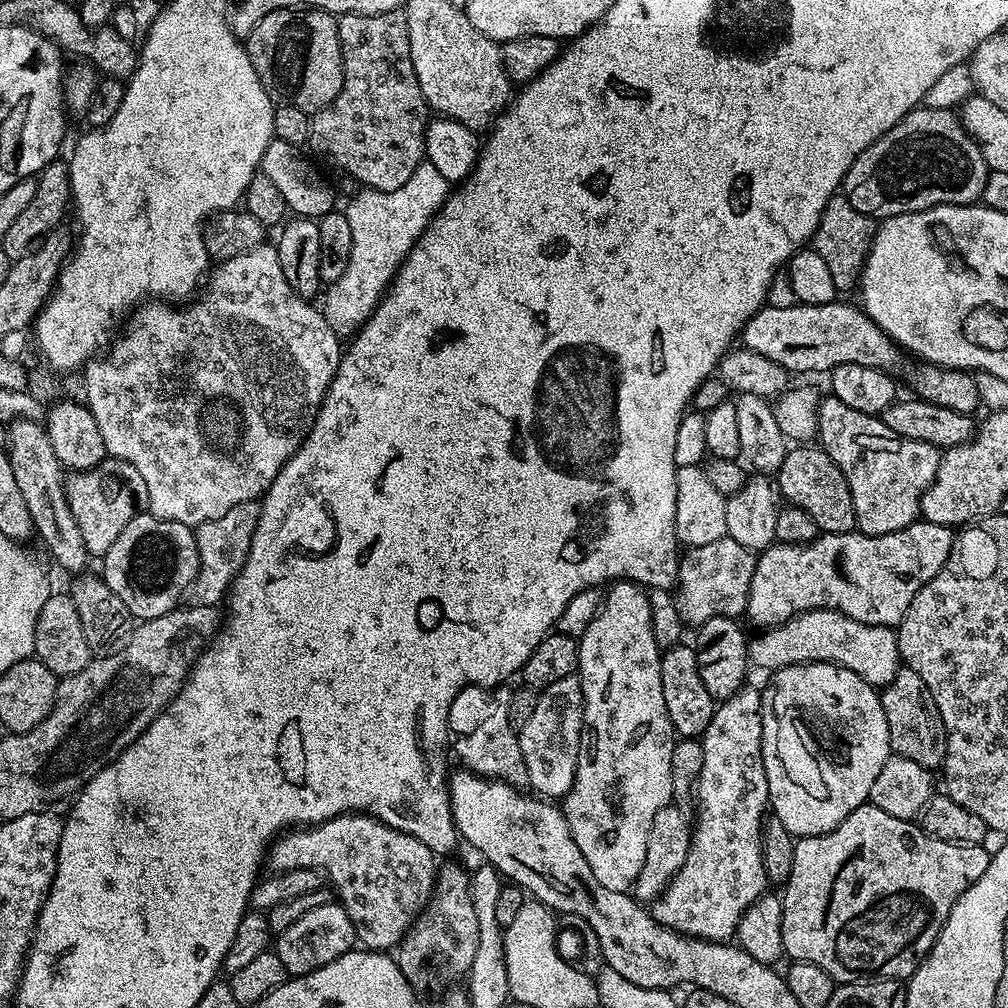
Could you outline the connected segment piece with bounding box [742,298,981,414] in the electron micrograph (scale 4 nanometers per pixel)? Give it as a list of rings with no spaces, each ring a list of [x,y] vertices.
[[[837,298],[828,304],[795,302],[786,309],[774,309],[771,306],[759,308],[744,324],[743,347],[762,354],[762,358],[770,358],[770,362],[778,362],[778,366],[782,366],[790,374],[796,374],[796,372],[824,372],[824,374],[828,374],[833,368],[847,364],[870,366],[889,374],[901,372],[908,379],[909,386],[916,391],[913,393],[921,400],[934,402],[934,406],[946,406],[946,410],[958,410],[969,414],[975,413],[975,408],[981,407],[976,377],[971,371],[959,368],[939,368],[936,364],[923,362],[913,363],[900,347],[865,314],[863,307],[857,306],[855,303],[853,303],[854,305],[843,304],[842,300]]]

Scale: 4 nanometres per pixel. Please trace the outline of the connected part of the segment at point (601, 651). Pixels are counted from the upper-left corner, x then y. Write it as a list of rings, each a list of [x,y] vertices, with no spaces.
[[[631,582],[613,583],[607,592],[599,614],[578,637],[584,730],[580,733],[576,777],[571,790],[562,798],[562,811],[570,826],[570,834],[574,834],[574,842],[578,842],[578,850],[582,850],[590,865],[590,874],[594,874],[606,890],[628,892],[642,870],[654,814],[668,806],[672,799],[670,754],[678,737],[672,731],[670,714],[666,714],[666,698],[662,698],[662,649],[654,638],[648,592]]]

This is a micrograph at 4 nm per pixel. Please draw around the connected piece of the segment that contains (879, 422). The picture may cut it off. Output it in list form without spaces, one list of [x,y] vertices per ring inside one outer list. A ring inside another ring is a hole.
[[[831,394],[820,402],[818,444],[831,458],[834,466],[842,470],[850,486],[850,498],[854,502],[856,528],[868,536],[894,534],[906,526],[917,523],[920,516],[920,500],[934,482],[942,455],[941,449],[930,446],[930,442],[914,442],[914,438],[902,438],[886,426],[880,416],[871,416],[862,410],[853,410],[846,402],[838,402]]]

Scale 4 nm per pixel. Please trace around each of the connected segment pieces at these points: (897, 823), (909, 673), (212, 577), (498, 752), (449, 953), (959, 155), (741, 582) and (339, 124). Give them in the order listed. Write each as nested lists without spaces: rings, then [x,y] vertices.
[[[863,804],[858,806],[846,817],[843,822],[832,832],[827,832],[821,836],[802,836],[796,840],[796,849],[794,850],[794,866],[790,870],[790,878],[787,884],[782,888],[782,946],[784,947],[784,956],[789,961],[799,962],[801,964],[813,964],[826,974],[832,976],[837,985],[858,984],[866,980],[899,980],[907,981],[909,976],[915,974],[918,966],[924,961],[929,950],[936,944],[938,934],[950,914],[950,910],[958,902],[960,895],[982,874],[986,874],[986,866],[990,857],[986,850],[978,844],[951,844],[942,842],[933,836],[927,836],[919,823],[894,818],[894,814],[886,814],[886,810],[878,810],[878,806],[873,804]]]
[[[902,666],[891,682],[879,689],[879,693],[882,714],[886,714],[886,726],[890,730],[893,753],[902,758],[910,758],[910,762],[918,762],[918,766],[923,768],[939,769],[946,758],[948,742],[944,723],[926,682],[922,682],[922,678],[918,678],[912,668]]]
[[[251,500],[234,506],[234,510],[226,510],[222,518],[214,518],[195,529],[196,545],[200,555],[200,572],[184,592],[185,605],[216,606],[219,605],[219,600],[221,603],[227,597],[233,580],[239,576],[244,559],[248,556],[259,517],[260,500]]]
[[[463,688],[454,698],[448,715],[448,731],[456,735],[454,756],[467,771],[487,780],[503,780],[513,786],[528,784],[526,762],[522,758],[517,729],[510,726],[508,717],[509,693],[487,688]]]
[[[456,864],[445,868],[443,865],[437,871],[431,900],[412,921],[395,949],[396,965],[418,994],[439,993],[445,986],[455,985],[469,975],[479,942],[478,917],[471,902],[469,877],[469,873],[464,873]]]
[[[913,108],[882,138],[878,138],[850,166],[844,176],[842,195],[854,210],[869,218],[897,216],[899,212],[924,212],[943,204],[975,204],[983,197],[989,175],[982,150],[960,124],[960,117],[951,108]]]
[[[727,538],[718,542],[710,542],[707,546],[687,549],[680,556],[680,569],[674,585],[675,591],[678,593],[676,609],[680,619],[684,621],[685,625],[699,626],[710,622],[710,618],[715,616],[743,617],[748,610],[750,582],[754,578],[755,569],[756,556],[748,552],[746,546],[738,546],[738,542]]]
[[[400,10],[395,12],[379,12],[378,14],[370,14],[369,16],[349,12],[339,17],[338,34],[340,35],[342,58],[344,59],[342,90],[338,94],[338,98],[334,98],[334,102],[330,102],[321,112],[317,112],[311,117],[312,125],[310,126],[307,147],[309,149],[313,148],[318,155],[325,156],[330,163],[337,164],[346,175],[353,176],[358,182],[357,185],[373,188],[374,190],[382,190],[383,192],[398,190],[398,186],[406,186],[406,181],[410,178],[410,174],[414,174],[416,167],[425,159],[424,131],[428,128],[430,119],[430,109],[424,101],[422,86],[418,86],[418,78],[414,74],[414,62],[410,58],[410,30],[406,30],[406,18],[403,11]]]

